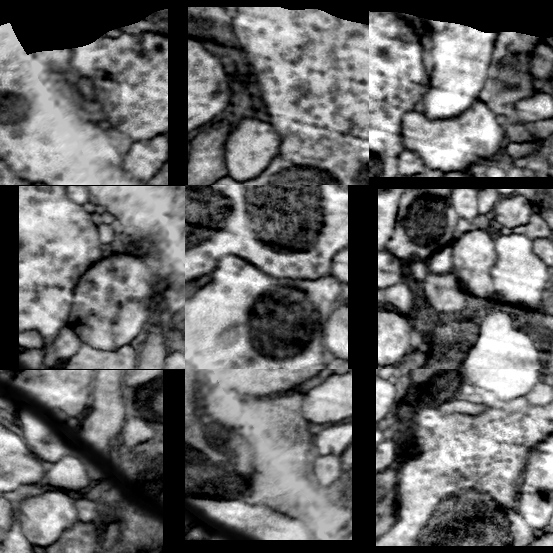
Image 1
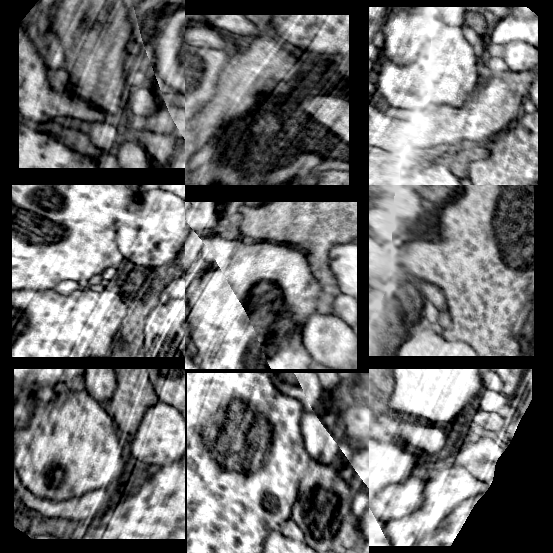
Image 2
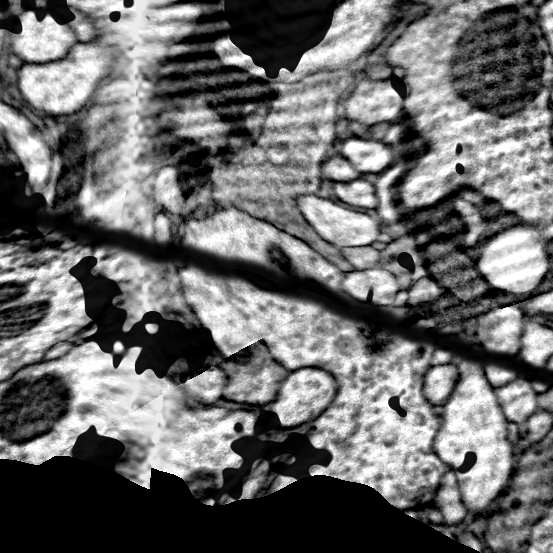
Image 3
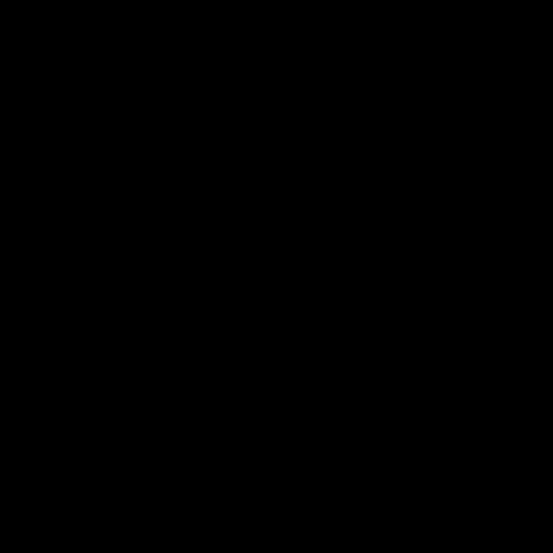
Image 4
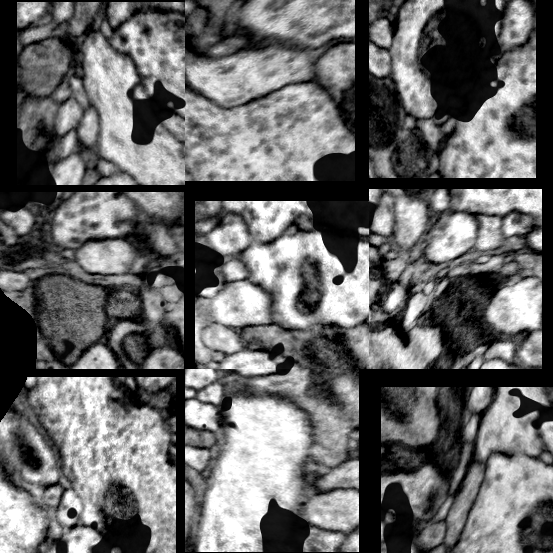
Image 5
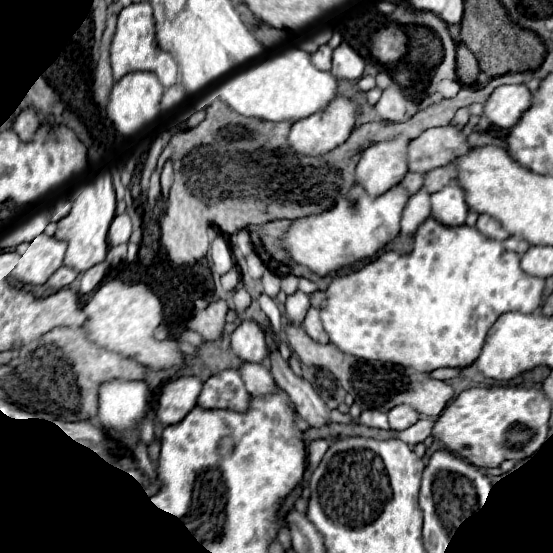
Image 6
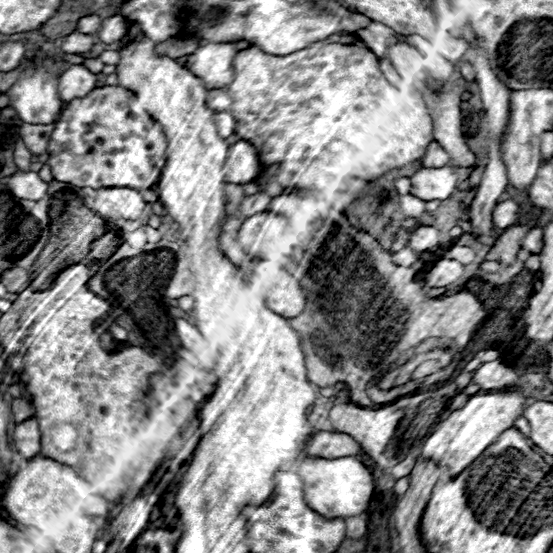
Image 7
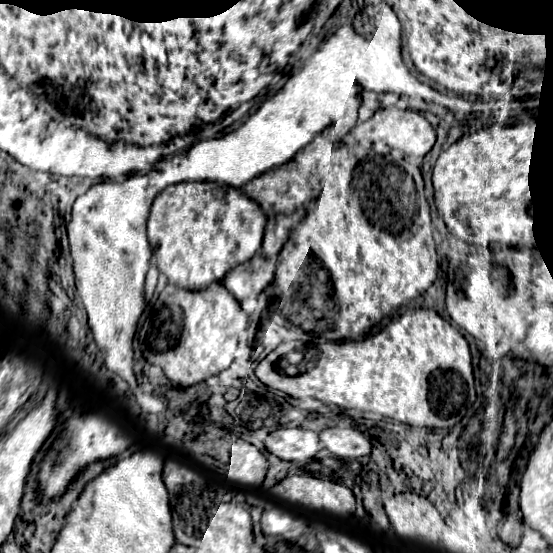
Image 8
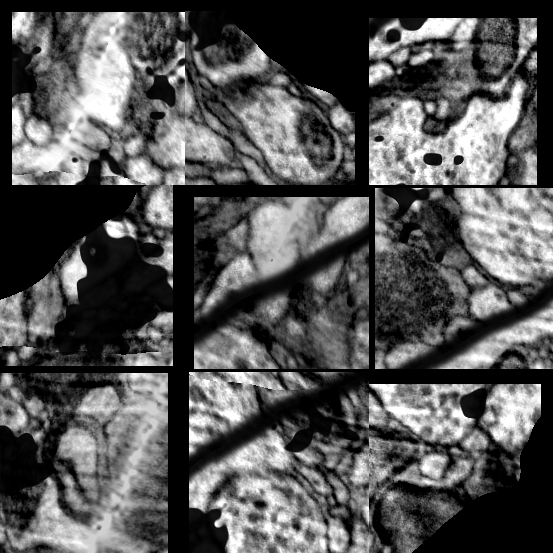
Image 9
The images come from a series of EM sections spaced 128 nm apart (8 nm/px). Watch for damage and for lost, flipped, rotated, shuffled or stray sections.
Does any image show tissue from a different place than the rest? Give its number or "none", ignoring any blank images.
8

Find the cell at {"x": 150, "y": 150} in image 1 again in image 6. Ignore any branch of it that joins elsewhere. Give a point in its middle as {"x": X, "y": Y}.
{"x": 402, "y": 416}

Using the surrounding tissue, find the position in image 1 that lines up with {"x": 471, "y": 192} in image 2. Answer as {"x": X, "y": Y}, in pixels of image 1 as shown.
{"x": 401, "y": 519}

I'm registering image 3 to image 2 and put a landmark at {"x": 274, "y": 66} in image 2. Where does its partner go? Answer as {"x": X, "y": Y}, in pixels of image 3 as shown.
{"x": 174, "y": 37}

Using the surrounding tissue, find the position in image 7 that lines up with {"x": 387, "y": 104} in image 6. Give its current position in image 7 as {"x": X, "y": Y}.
{"x": 192, "y": 283}

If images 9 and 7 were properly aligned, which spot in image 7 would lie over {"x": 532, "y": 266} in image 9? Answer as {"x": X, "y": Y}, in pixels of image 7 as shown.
{"x": 288, "y": 157}

